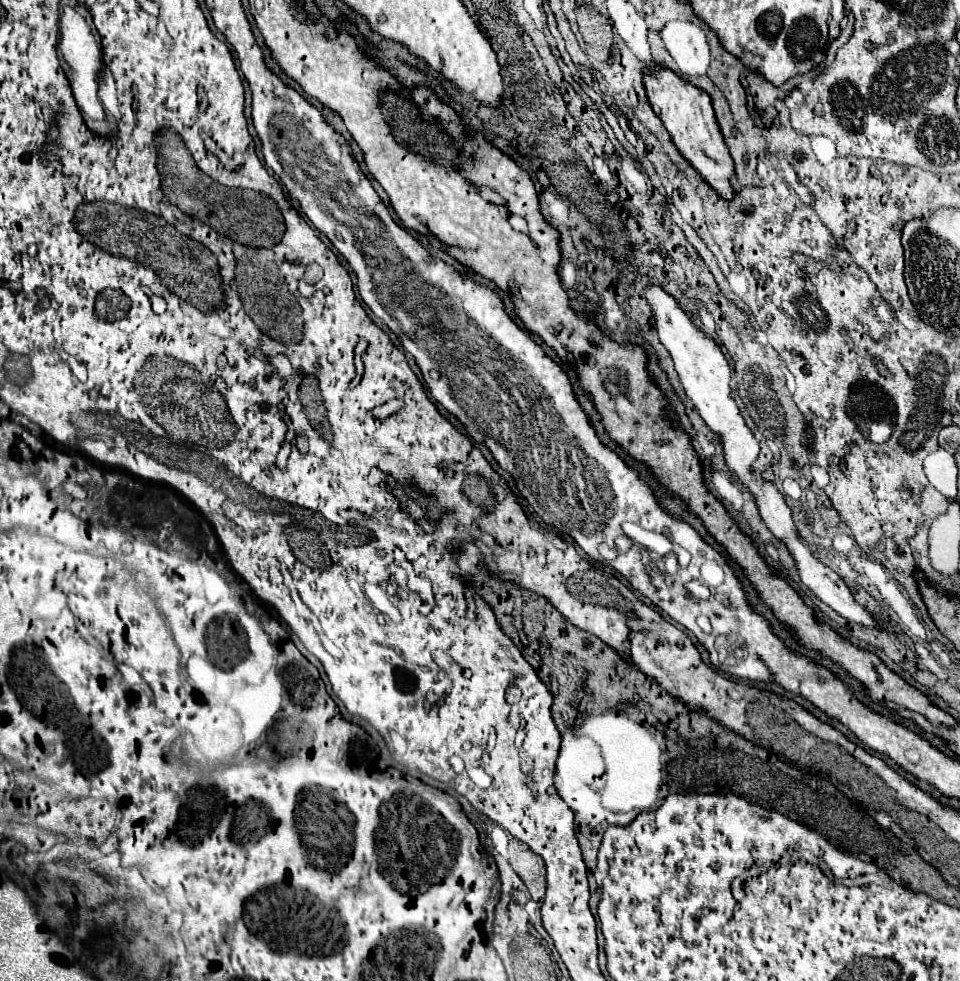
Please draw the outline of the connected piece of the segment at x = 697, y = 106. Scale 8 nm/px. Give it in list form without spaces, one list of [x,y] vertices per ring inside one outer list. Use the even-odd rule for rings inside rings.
[[[657,66],[657,70],[659,72],[643,70],[643,84],[645,84],[647,100],[653,108],[653,112],[661,118],[661,122],[669,130],[675,146],[693,164],[693,168],[701,174],[701,178],[723,198],[727,198],[727,200],[733,198],[733,186],[731,186],[731,178],[735,176],[733,160],[729,156],[727,144],[723,142],[723,134],[715,120],[709,94],[705,90],[693,86],[691,82],[679,78],[669,68]]]

